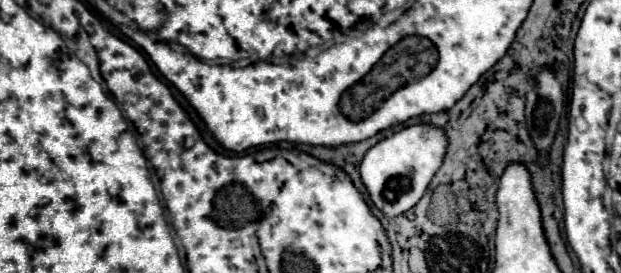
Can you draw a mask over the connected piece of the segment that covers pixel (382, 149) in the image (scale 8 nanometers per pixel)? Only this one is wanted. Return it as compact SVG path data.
M418 124L402 128L372 146L360 162L360 178L374 206L388 218L410 210L424 196L432 176L440 168L446 154L446 144L444 130L432 124Z

